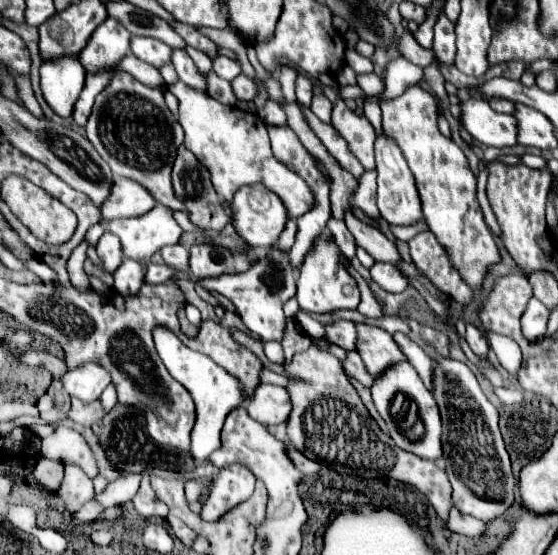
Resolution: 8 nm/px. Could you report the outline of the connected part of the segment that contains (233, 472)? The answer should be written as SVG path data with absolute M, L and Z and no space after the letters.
M229 464L225 466L213 488L209 494L209 500L201 512L201 516L209 522L221 518L227 510L231 510L233 506L245 502L255 488L255 476L253 472L249 472L247 466L241 464Z

